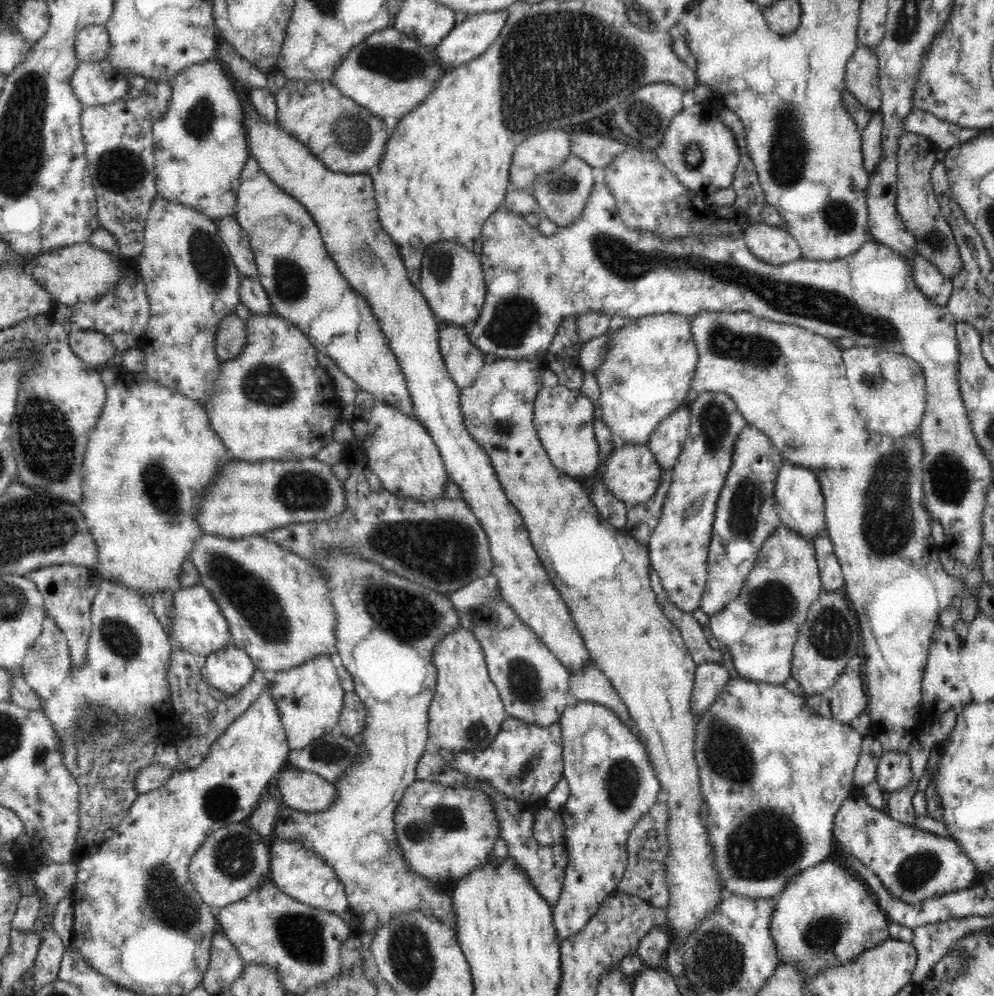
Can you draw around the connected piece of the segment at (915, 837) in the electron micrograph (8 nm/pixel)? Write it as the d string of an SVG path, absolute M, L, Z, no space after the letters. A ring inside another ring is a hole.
M855 787L836 812L833 833L843 853L854 855L860 863L864 858L888 892L908 904L967 889L978 874L954 839L894 820L885 809L870 807L862 791Z

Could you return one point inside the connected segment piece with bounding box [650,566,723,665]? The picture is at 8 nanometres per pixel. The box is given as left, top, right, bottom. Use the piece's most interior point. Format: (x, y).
(691, 631)

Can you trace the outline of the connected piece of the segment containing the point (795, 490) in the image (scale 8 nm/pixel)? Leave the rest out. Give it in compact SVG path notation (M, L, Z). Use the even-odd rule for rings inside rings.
M783 460L780 472L777 472L774 496L775 507L783 526L809 540L813 540L816 534L820 534L827 528L825 525L825 500L814 470Z

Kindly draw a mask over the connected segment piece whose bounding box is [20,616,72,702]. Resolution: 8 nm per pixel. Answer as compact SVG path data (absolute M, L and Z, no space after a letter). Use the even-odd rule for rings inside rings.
M52 617L42 621L42 634L20 667L26 684L44 702L70 674L72 665L68 640Z

